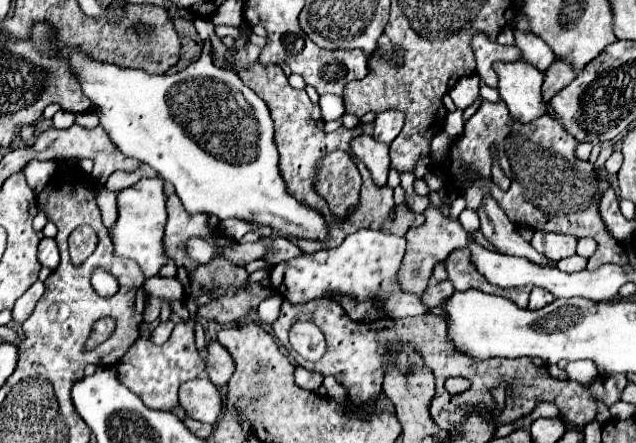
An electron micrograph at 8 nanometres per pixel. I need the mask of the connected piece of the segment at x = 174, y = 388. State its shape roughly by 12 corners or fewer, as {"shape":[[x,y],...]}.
{"shape":[[194,321],[162,347],[136,339],[116,365],[146,407],[178,407],[178,387],[206,369]]}

